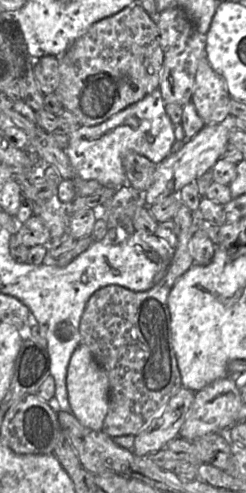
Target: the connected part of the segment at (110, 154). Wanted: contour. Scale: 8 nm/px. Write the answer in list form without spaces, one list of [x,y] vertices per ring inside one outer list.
[[[155,89],[147,94],[143,99],[128,106],[118,112],[107,121],[94,126],[80,126],[76,131],[69,135],[69,144],[65,152],[69,161],[76,172],[76,176],[81,180],[95,180],[103,187],[117,189],[127,183],[124,171],[123,159],[130,153],[135,152],[148,158],[155,165],[165,160],[172,151],[175,143],[174,124],[171,122],[165,110],[164,102],[159,89]]]

